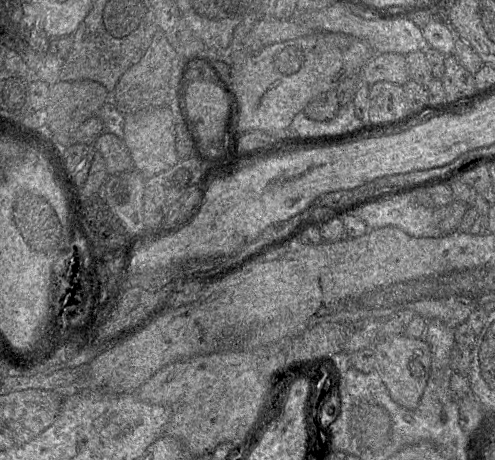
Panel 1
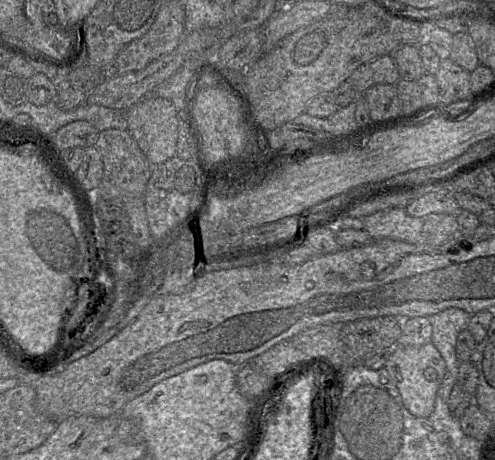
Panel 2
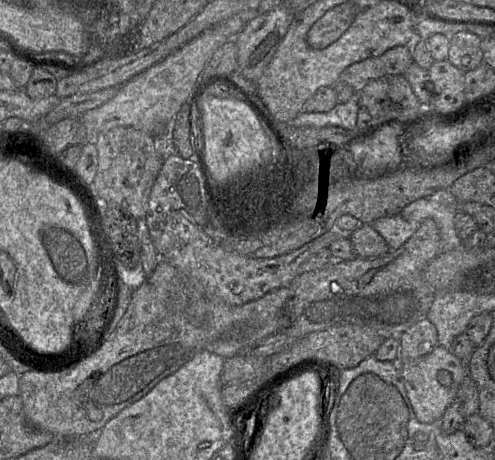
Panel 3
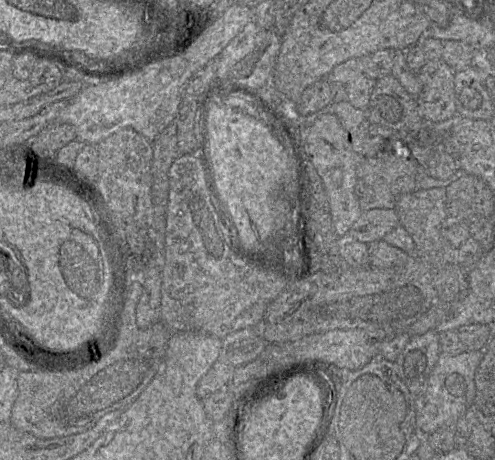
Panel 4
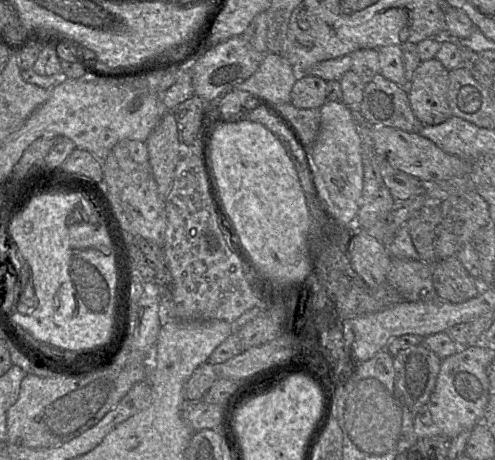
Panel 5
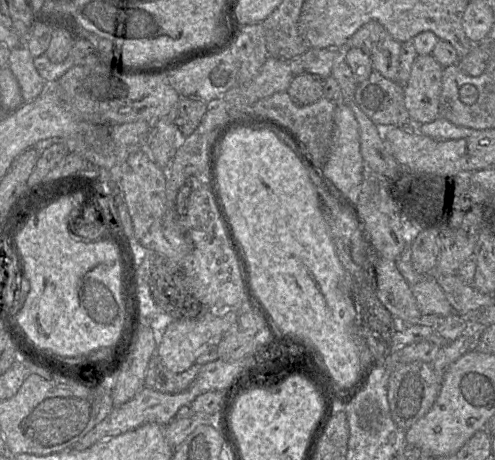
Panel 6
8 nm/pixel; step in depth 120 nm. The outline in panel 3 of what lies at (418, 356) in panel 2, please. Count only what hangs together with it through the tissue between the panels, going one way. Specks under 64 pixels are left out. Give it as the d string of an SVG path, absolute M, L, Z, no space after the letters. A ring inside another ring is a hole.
M440 345L415 361L400 362L400 373L415 416L422 423L441 419L447 407L455 400L461 382L468 375L466 362Z

